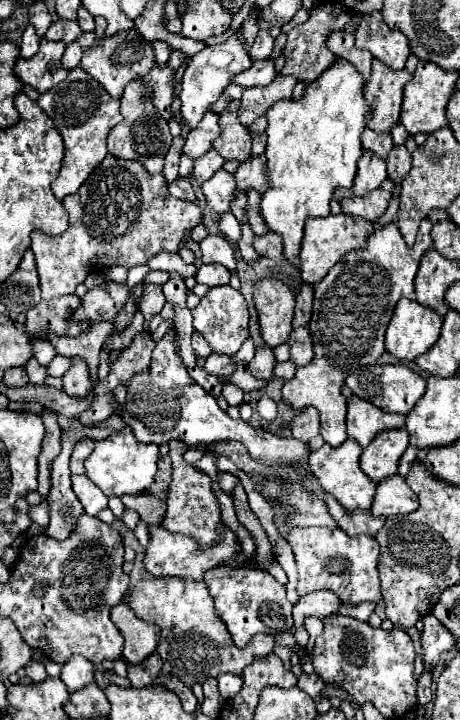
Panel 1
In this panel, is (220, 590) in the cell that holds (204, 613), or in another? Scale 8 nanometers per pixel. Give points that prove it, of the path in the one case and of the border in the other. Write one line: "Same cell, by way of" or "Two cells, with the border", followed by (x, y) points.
Two cells, with the border (203, 580), (208, 586), (210, 595), (213, 597), (217, 618), (224, 622), (236, 647), (244, 648), (260, 633), (275, 637)

